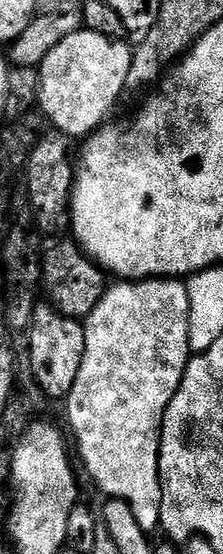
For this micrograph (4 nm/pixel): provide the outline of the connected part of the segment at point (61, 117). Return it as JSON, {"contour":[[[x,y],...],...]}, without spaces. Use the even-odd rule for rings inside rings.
{"contour":[[[86,28],[65,36],[37,68],[37,106],[44,119],[50,125],[52,122],[58,133],[66,134],[72,140],[83,140],[94,134],[108,121],[107,113],[118,104],[123,90],[128,89],[132,53],[132,47],[126,41],[106,38]]]}

